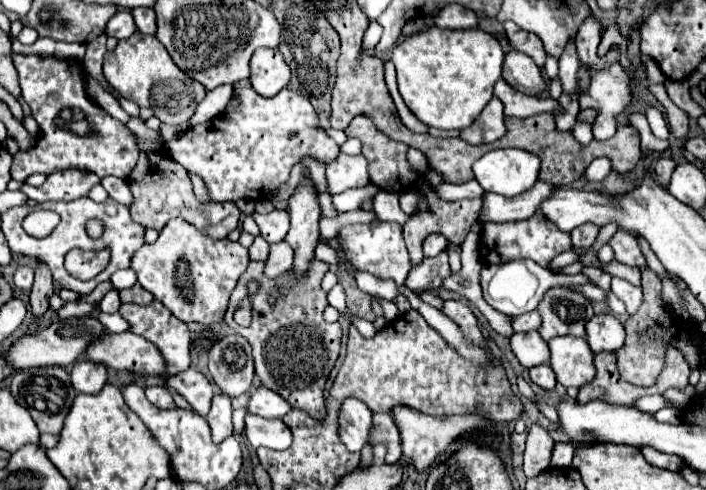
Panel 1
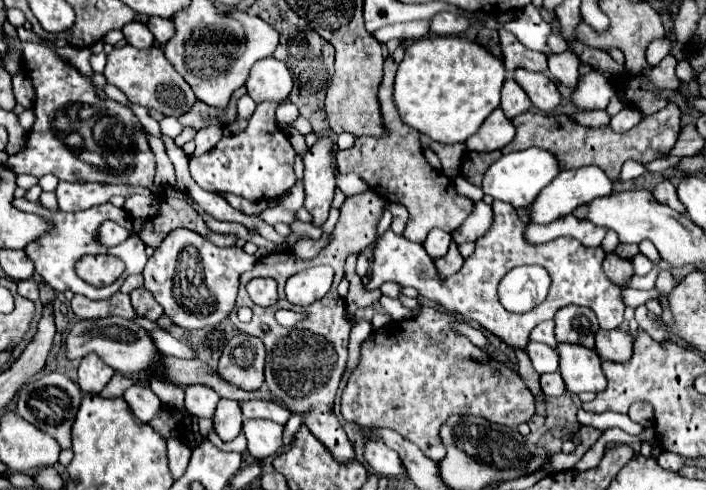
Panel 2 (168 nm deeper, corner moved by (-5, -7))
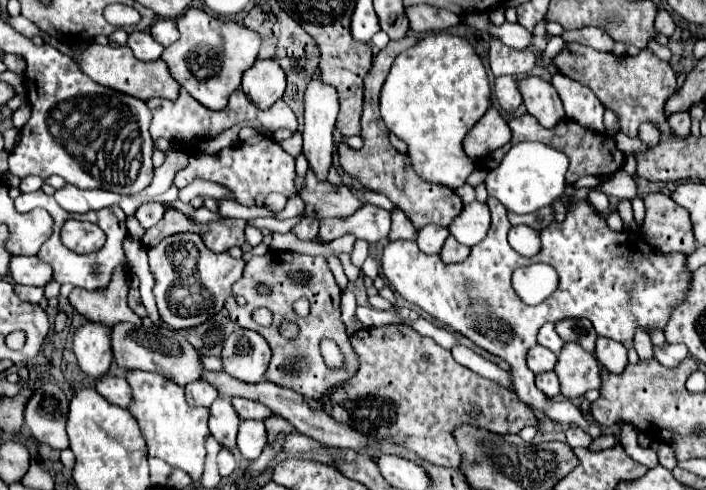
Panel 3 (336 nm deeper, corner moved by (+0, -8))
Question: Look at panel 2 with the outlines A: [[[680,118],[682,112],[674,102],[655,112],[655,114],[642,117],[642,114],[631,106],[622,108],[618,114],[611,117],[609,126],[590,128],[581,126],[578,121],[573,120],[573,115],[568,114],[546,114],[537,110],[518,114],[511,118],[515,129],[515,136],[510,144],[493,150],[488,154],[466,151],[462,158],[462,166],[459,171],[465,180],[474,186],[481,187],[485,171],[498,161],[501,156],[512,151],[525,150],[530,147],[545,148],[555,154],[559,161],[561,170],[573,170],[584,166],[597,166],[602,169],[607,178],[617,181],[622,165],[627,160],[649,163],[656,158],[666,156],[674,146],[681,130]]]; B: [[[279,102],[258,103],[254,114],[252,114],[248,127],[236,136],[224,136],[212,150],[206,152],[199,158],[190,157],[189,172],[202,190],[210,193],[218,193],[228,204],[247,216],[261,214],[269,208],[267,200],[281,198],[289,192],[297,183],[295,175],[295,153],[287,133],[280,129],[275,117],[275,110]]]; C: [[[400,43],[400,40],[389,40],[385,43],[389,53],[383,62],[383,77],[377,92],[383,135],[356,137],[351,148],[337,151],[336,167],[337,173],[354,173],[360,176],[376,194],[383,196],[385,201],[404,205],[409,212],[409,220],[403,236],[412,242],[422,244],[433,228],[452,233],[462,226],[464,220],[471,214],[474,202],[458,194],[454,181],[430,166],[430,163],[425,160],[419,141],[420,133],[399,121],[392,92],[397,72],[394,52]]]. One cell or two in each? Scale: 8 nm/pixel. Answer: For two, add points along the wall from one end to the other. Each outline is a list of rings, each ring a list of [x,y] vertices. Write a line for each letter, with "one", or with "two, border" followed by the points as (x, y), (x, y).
A: two, border (643, 117), (637, 124), (621, 132), (613, 131), (609, 124)
B: two, border (216, 192), (230, 191), (247, 199), (264, 199), (266, 201)
C: one

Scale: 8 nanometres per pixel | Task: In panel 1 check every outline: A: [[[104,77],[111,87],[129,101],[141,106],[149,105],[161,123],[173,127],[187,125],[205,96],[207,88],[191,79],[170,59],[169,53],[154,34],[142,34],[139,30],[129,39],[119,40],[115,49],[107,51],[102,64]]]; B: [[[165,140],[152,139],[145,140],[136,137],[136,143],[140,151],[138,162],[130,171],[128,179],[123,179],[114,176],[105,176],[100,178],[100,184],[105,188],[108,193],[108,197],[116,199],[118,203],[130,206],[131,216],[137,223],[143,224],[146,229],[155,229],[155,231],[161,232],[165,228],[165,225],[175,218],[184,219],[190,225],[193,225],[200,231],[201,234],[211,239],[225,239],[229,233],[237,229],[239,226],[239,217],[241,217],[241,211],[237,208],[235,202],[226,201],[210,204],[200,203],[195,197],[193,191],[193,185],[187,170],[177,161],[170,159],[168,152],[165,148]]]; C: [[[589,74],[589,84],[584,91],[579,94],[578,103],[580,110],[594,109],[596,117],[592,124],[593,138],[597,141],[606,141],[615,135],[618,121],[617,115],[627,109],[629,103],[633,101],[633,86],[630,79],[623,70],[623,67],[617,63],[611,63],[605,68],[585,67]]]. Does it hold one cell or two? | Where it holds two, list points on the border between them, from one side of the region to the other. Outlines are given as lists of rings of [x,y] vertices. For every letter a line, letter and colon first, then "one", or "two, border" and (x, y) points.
A: one
B: two, border (128, 179), (129, 193), (132, 198), (130, 206)
C: one

